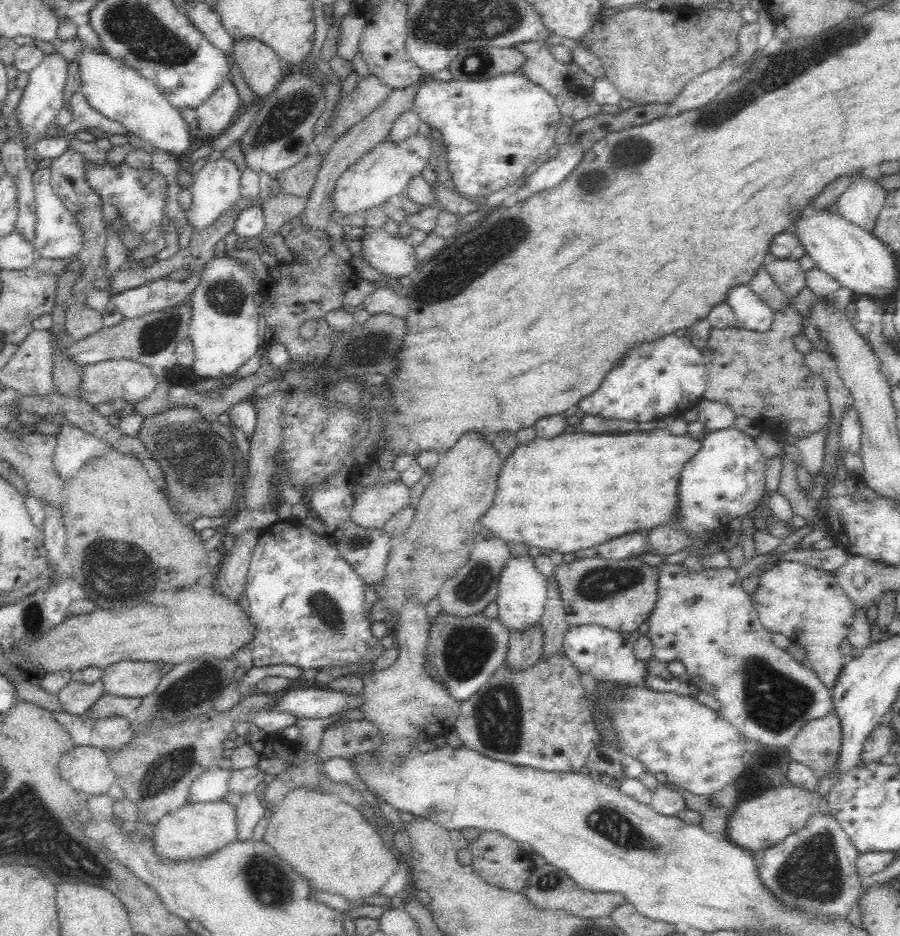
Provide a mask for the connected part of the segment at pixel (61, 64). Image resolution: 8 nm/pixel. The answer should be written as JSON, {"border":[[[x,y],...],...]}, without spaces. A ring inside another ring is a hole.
{"border":[[[60,52],[46,54],[42,56],[40,64],[29,72],[29,82],[23,89],[23,97],[17,104],[17,118],[23,128],[23,134],[28,134],[23,140],[26,147],[30,147],[36,140],[39,140],[50,128],[50,124],[55,121],[57,113],[65,102],[64,89],[67,81],[68,63]]]}

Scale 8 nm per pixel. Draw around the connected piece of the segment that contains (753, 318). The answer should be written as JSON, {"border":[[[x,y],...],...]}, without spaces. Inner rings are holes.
{"border":[[[748,284],[735,286],[728,293],[726,302],[733,308],[736,318],[744,329],[755,332],[770,332],[775,310],[762,302]]]}

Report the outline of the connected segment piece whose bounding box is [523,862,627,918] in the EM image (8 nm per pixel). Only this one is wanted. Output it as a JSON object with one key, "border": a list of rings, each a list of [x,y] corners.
{"border":[[[544,862],[542,866],[534,868],[528,877],[527,887],[523,893],[538,908],[556,908],[566,910],[580,918],[610,917],[611,912],[627,902],[627,898],[619,892],[594,892],[580,888],[563,870]]]}

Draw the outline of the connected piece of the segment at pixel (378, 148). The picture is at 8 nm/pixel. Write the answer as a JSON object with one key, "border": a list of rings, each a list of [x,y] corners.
{"border":[[[416,132],[402,140],[392,140],[389,136],[380,140],[372,150],[360,156],[350,168],[347,168],[336,181],[331,195],[331,210],[333,207],[344,215],[364,213],[370,208],[382,205],[387,201],[404,194],[408,182],[414,176],[429,166],[433,157],[433,142],[436,141],[430,133]]]}

